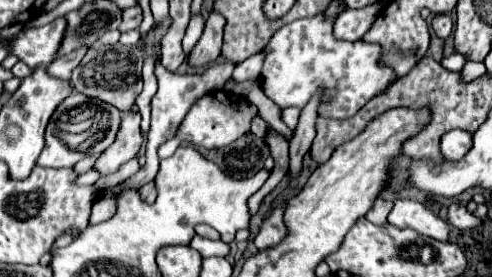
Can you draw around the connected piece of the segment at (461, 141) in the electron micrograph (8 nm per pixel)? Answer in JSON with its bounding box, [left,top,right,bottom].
[441,130,473,158]

